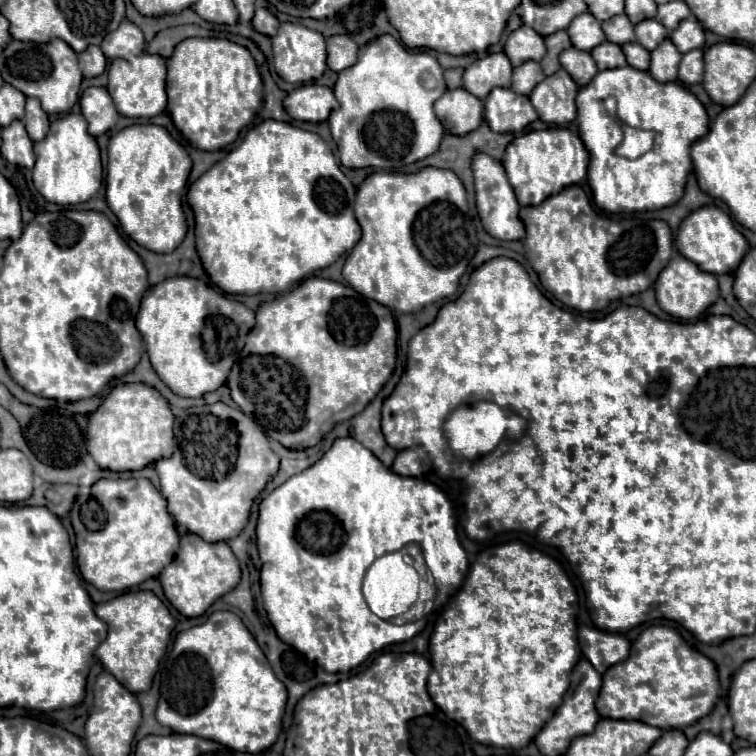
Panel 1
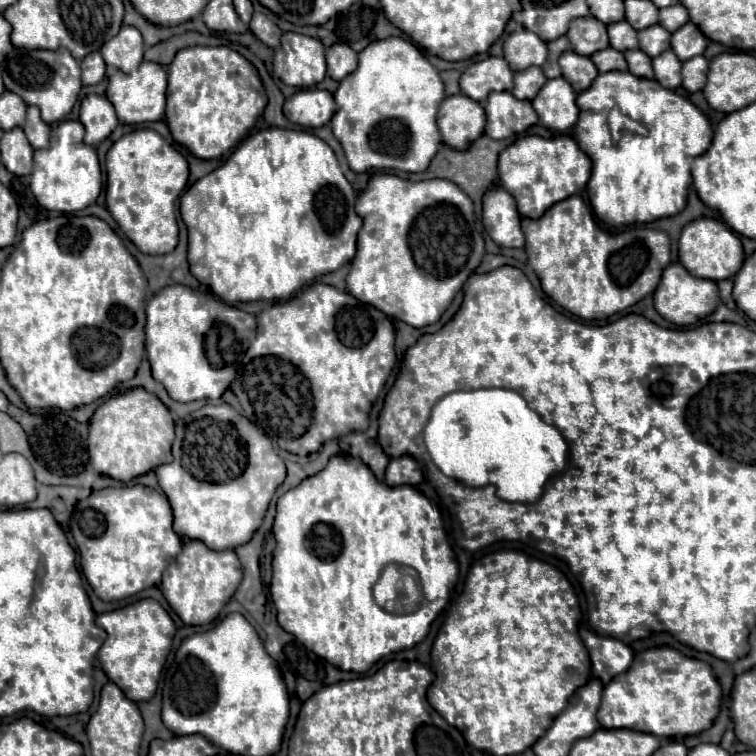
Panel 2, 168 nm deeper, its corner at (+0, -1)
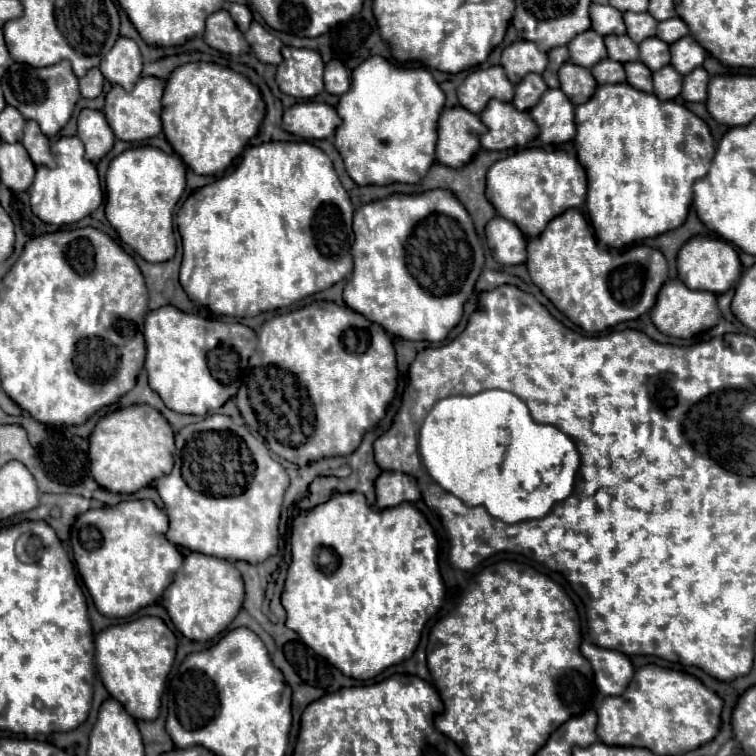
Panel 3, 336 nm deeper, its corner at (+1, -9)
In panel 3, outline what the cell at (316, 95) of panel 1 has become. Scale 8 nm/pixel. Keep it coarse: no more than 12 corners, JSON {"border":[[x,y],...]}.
{"border":[[303,101],[281,127],[301,139],[329,139],[341,125],[327,103]]}

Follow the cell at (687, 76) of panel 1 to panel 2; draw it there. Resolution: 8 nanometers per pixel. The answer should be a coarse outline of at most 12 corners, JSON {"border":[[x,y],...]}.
{"border":[[706,57],[682,63],[682,87],[700,91],[708,73]]}

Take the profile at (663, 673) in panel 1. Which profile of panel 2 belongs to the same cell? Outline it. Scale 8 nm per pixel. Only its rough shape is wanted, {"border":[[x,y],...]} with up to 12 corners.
{"border":[[640,651],[602,693],[602,727],[708,729],[722,689],[706,661]]}

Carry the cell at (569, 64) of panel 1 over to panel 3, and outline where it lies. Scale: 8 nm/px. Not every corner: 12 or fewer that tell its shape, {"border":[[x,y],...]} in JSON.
{"border":[[567,61],[561,91],[581,105],[597,89],[591,71]]}

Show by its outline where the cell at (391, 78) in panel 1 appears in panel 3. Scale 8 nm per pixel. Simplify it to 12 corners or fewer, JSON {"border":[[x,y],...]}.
{"border":[[379,55],[337,103],[357,185],[419,183],[445,95]]}

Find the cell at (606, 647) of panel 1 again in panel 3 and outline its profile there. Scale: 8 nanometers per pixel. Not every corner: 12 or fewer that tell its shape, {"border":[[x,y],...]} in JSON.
{"border":[[591,645],[581,651],[603,695],[623,695],[633,677],[629,657]]}

